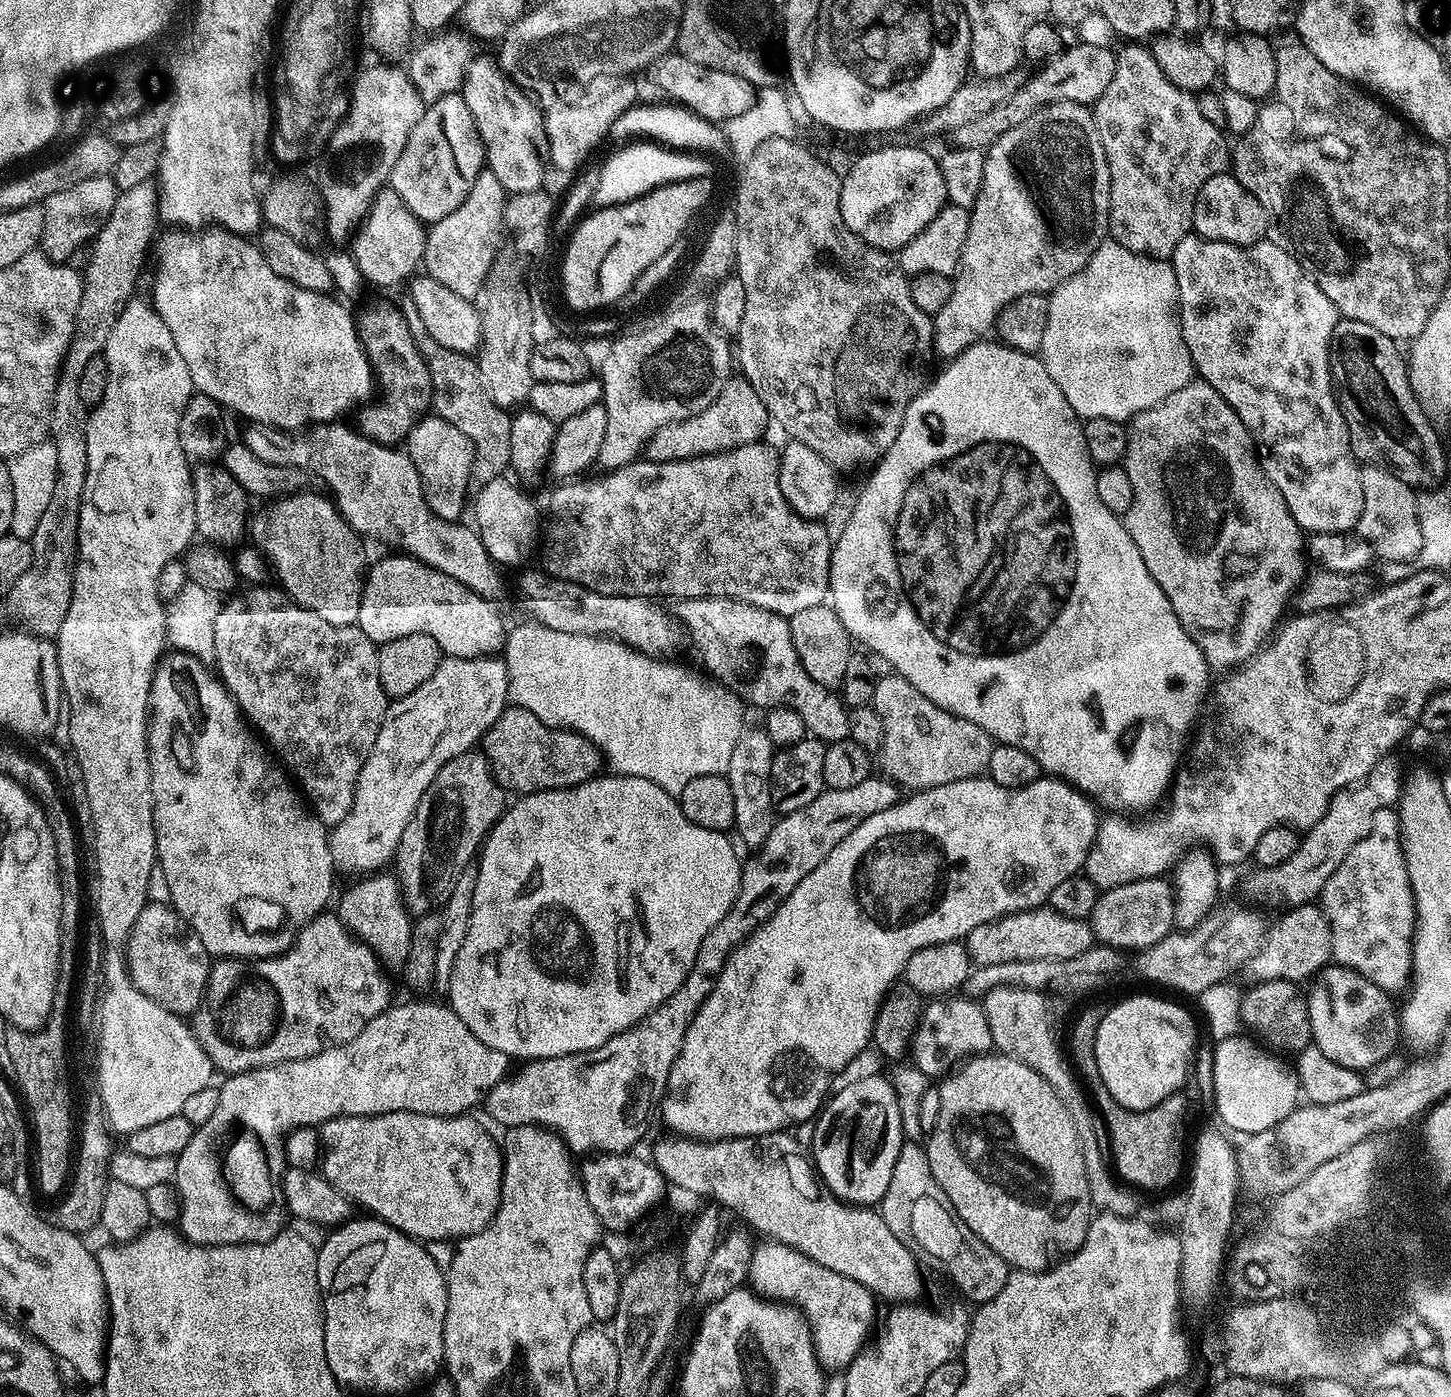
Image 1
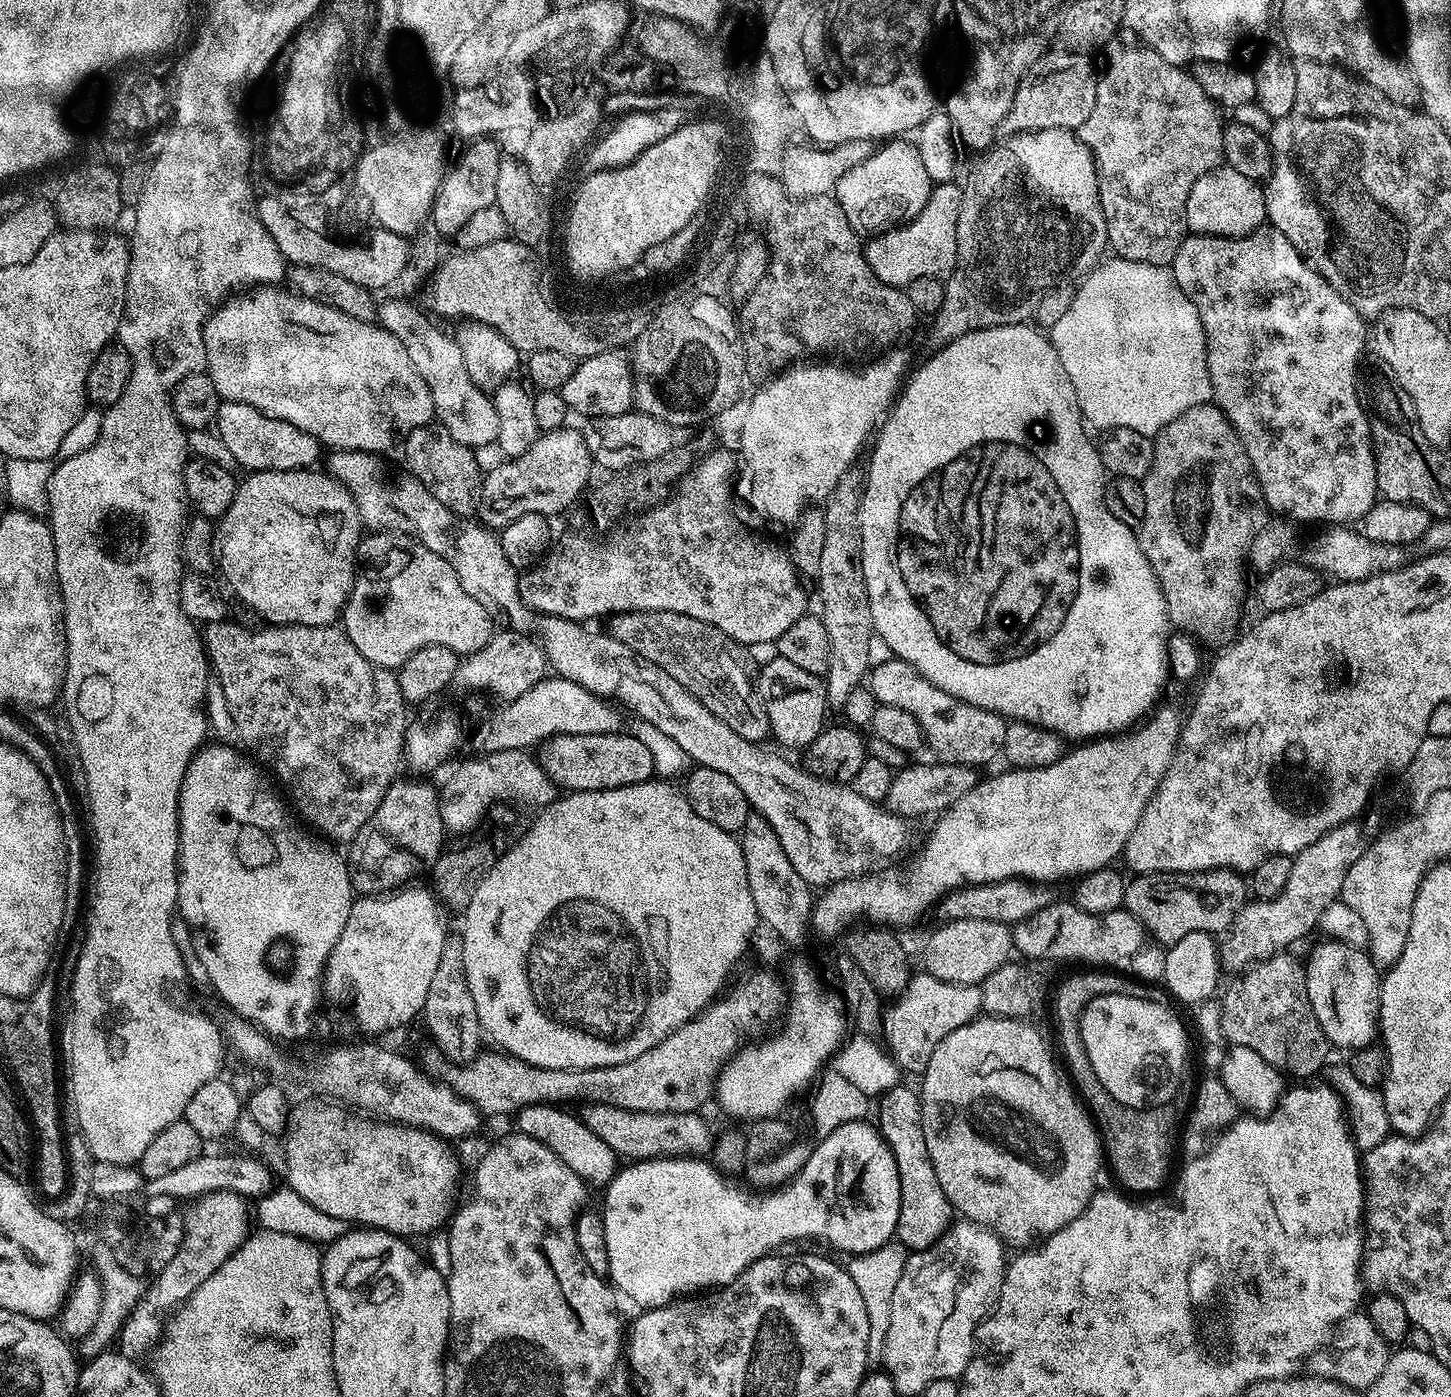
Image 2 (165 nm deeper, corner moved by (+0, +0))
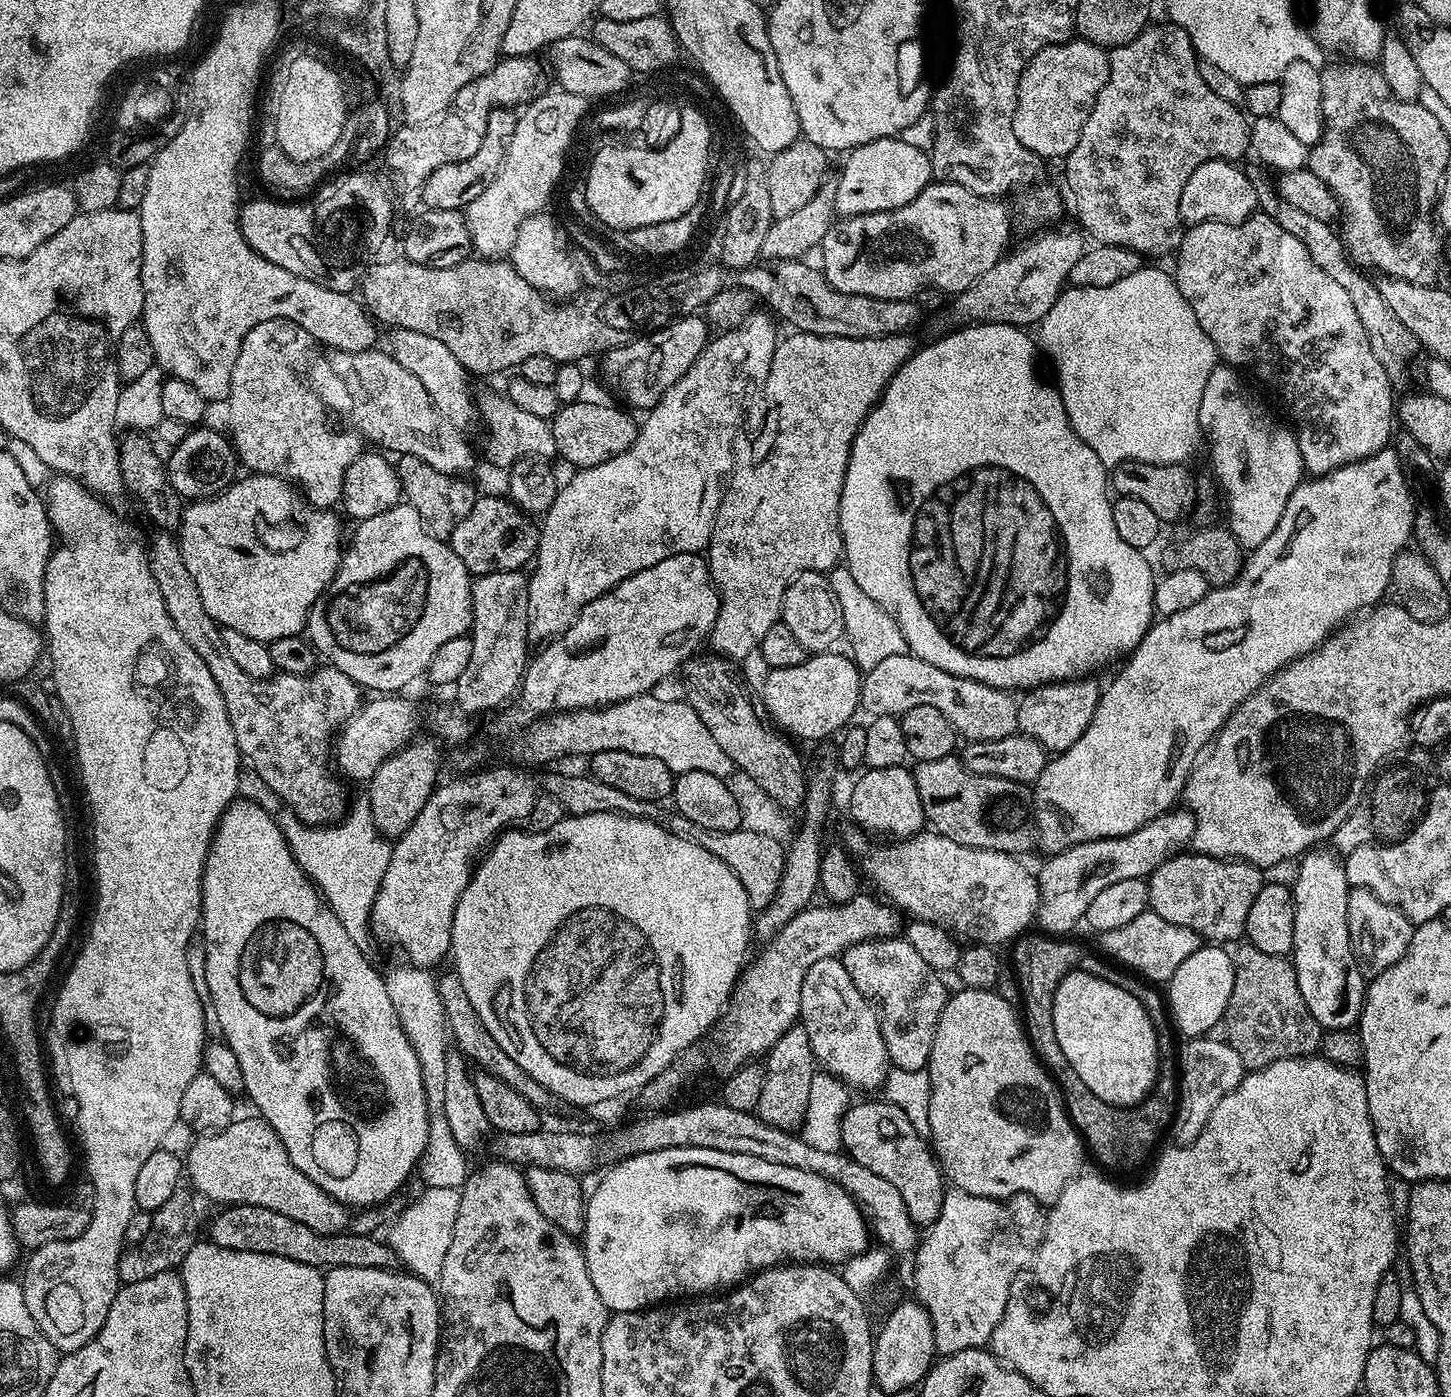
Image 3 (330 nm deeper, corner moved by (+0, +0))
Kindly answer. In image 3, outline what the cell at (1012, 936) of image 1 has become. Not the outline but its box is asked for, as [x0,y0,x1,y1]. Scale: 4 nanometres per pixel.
[1099,910,1202,982]

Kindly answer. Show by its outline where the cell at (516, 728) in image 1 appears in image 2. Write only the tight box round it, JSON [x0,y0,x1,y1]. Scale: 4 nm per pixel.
[538,731,656,792]

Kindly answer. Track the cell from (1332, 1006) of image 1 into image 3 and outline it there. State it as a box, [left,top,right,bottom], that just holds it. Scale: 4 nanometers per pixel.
[1290,850,1366,1029]

